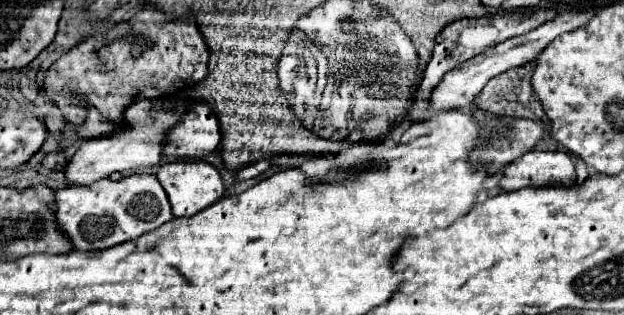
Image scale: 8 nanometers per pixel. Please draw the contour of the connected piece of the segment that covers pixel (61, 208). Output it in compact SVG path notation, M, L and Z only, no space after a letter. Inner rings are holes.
M131 175L121 181L101 179L91 187L65 187L49 203L57 227L75 251L97 251L137 239L173 219L169 199L155 175Z

